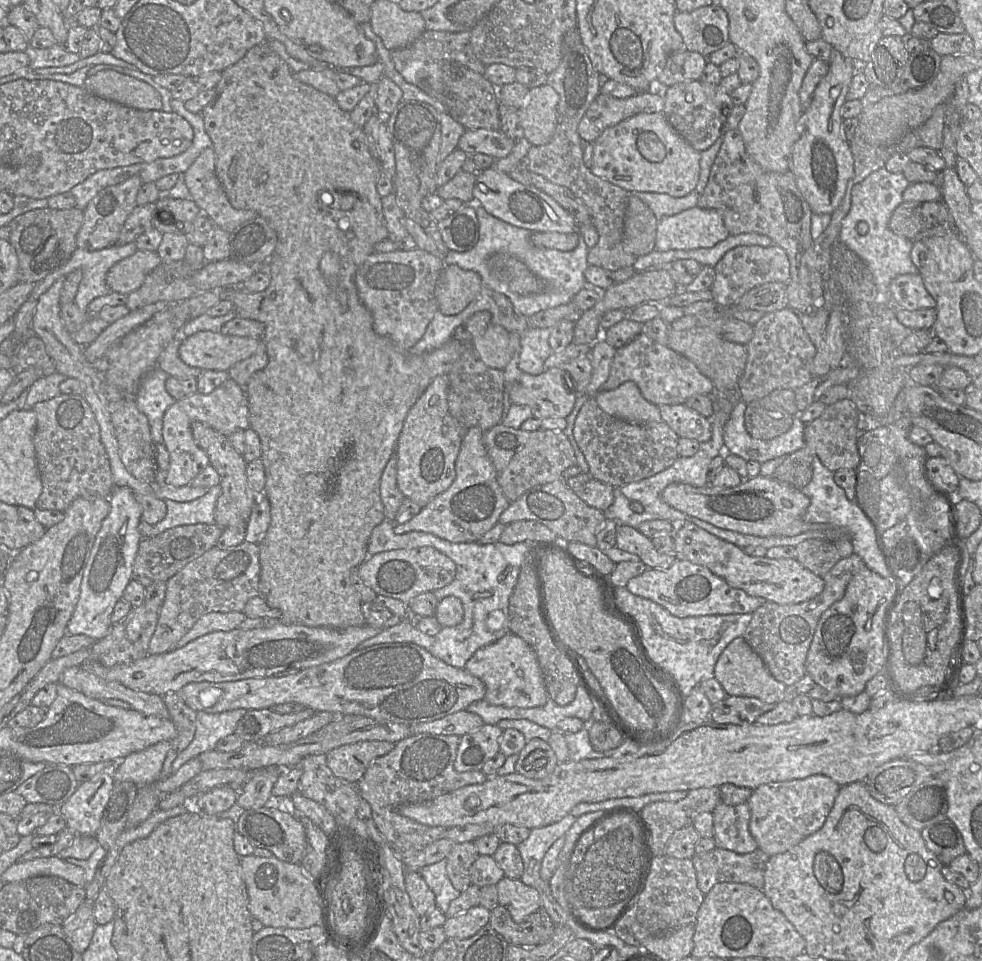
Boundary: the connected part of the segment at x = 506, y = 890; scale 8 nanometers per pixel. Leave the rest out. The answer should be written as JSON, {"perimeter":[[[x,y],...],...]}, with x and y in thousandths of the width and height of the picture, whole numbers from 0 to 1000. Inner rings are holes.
{"perimeter":[[[512,913],[506,920],[508,941],[514,943],[524,959],[534,958],[551,944],[548,927],[530,915]]]}

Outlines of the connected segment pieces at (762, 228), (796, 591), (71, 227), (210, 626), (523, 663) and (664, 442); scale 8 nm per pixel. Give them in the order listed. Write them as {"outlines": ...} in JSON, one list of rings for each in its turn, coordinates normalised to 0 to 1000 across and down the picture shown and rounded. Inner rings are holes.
{"outlines":[[[[753,134],[736,138],[737,147],[724,174],[721,190],[713,202],[711,214],[729,219],[736,226],[743,245],[771,241],[783,246],[788,254],[795,256],[803,270],[804,290],[801,294],[802,319],[813,328],[829,328],[858,318],[858,306],[847,286],[845,259],[838,258],[838,247],[828,249],[826,245],[827,217],[812,194],[807,178],[798,180],[781,179],[769,169],[760,156]]],[[[699,543],[698,547],[689,553],[686,560],[688,583],[700,583],[706,587],[716,589],[729,599],[735,601],[742,610],[752,612],[764,620],[776,621],[781,625],[791,629],[813,629],[823,625],[834,619],[840,606],[838,600],[828,597],[809,581],[782,581],[781,579],[770,580],[759,575],[756,570],[737,563],[708,545]]],[[[75,215],[65,219],[52,216],[31,219],[11,229],[8,234],[10,238],[8,252],[18,268],[19,293],[40,293],[67,276],[78,259],[77,246],[85,228],[85,219]]],[[[215,637],[209,639],[203,643],[197,652],[178,670],[177,675],[184,674],[190,669],[219,657],[232,658],[244,653],[249,643],[247,637]]],[[[520,658],[486,676],[476,688],[473,696],[493,711],[495,715],[493,728],[498,733],[544,737],[555,734],[559,728],[544,676],[532,664]]],[[[600,415],[590,428],[585,439],[584,456],[598,480],[599,492],[624,507],[664,496],[684,485],[692,476],[692,455],[678,439],[645,441],[622,433],[606,415]]]]}

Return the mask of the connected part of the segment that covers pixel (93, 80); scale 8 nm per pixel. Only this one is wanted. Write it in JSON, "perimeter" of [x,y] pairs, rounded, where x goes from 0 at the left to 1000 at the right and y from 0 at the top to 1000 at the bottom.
{"perimeter":[[[116,73],[90,79],[86,92],[103,102],[141,114],[165,114],[163,98],[152,87]]]}

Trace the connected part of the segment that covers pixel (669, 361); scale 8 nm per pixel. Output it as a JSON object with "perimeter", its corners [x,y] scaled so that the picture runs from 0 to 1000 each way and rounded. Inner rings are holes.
{"perimeter":[[[657,348],[650,349],[625,370],[624,390],[614,406],[625,406],[638,396],[649,400],[655,413],[669,422],[697,420],[708,411],[726,412],[725,395],[693,368],[673,359]]]}

